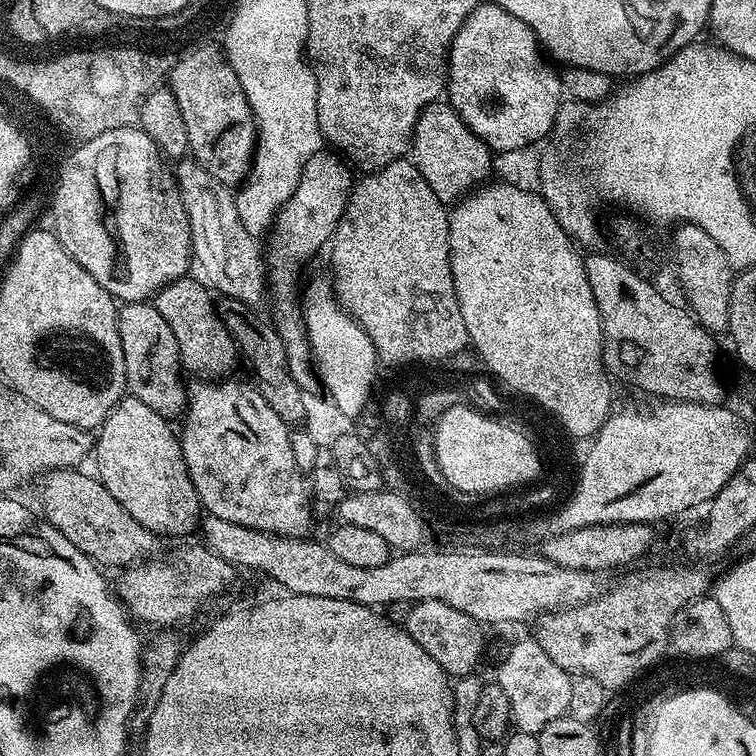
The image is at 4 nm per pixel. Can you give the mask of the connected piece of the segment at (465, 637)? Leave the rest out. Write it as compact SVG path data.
M437 599L420 600L409 608L404 629L414 642L418 642L450 678L471 675L484 648L484 630L480 622Z

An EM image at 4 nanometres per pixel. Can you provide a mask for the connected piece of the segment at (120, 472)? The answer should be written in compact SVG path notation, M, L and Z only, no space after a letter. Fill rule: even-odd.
M125 398L104 419L94 440L95 475L106 490L126 508L131 518L161 538L188 536L195 528L197 531L202 520L198 490L194 490L194 482L190 482L190 474L186 470L186 458L182 458L180 437L177 429L175 427L172 429L168 424L171 424L169 417L158 414L158 410L150 410L146 402Z

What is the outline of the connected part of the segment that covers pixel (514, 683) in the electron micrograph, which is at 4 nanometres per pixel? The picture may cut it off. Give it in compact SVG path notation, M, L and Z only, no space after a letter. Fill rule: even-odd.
M534 638L518 641L505 656L496 682L510 700L517 731L537 735L552 720L568 712L573 679L542 649Z

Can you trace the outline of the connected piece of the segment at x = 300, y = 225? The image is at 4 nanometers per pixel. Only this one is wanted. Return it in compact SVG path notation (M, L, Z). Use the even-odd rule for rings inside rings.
M332 150L315 152L310 162L306 162L295 194L281 206L274 221L274 233L279 244L284 248L296 248L298 259L310 259L335 234L352 193L354 175L351 171L353 169Z

